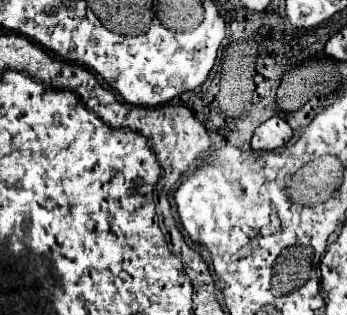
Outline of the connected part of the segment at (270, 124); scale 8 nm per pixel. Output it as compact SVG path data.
M271 117L257 127L251 139L251 147L255 151L273 151L283 147L291 139L291 135L293 135L293 129L281 117Z

